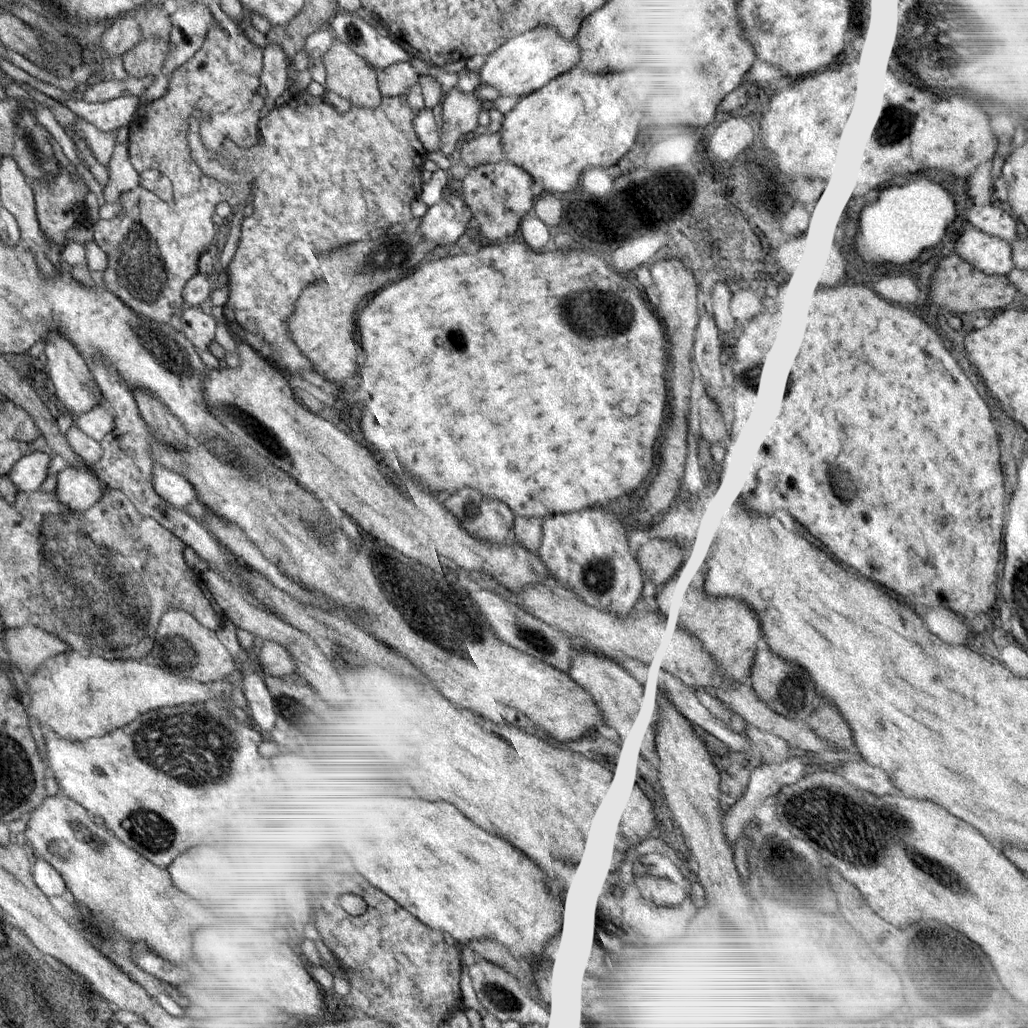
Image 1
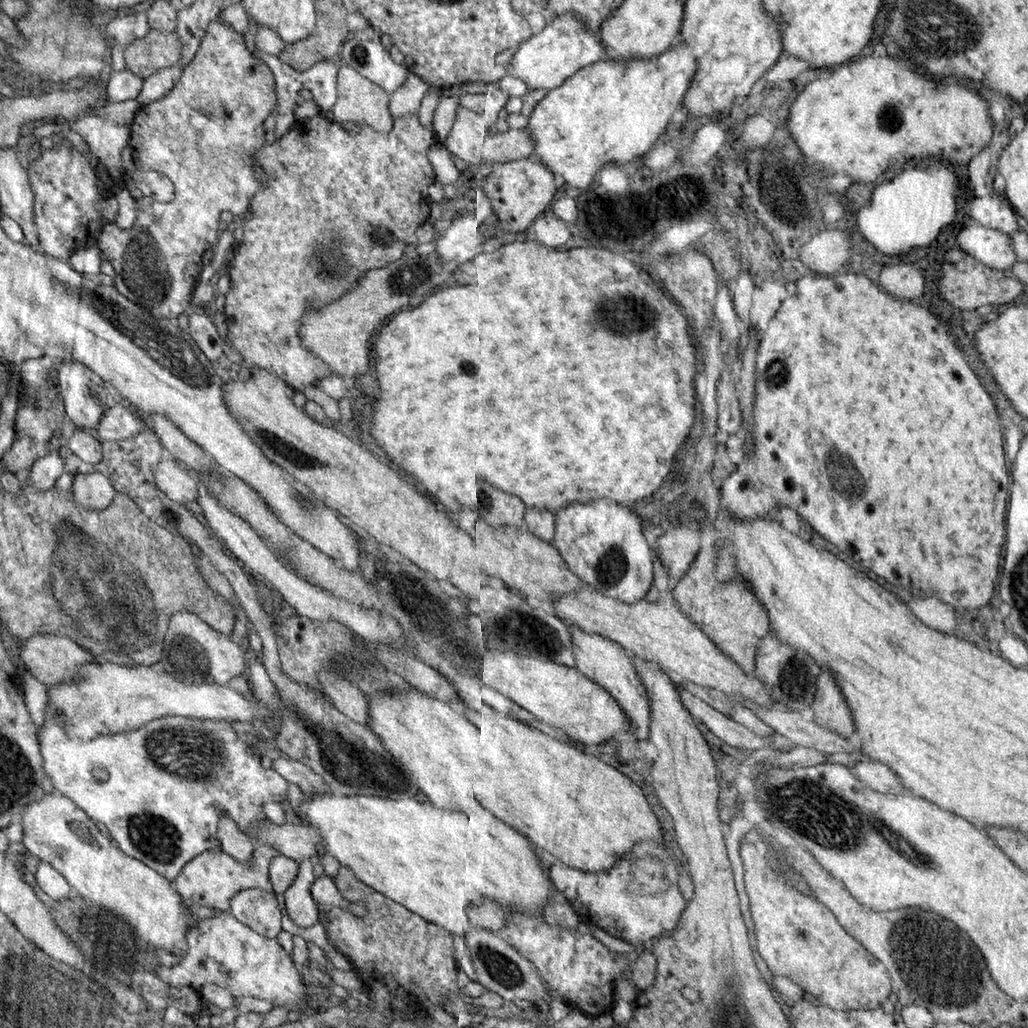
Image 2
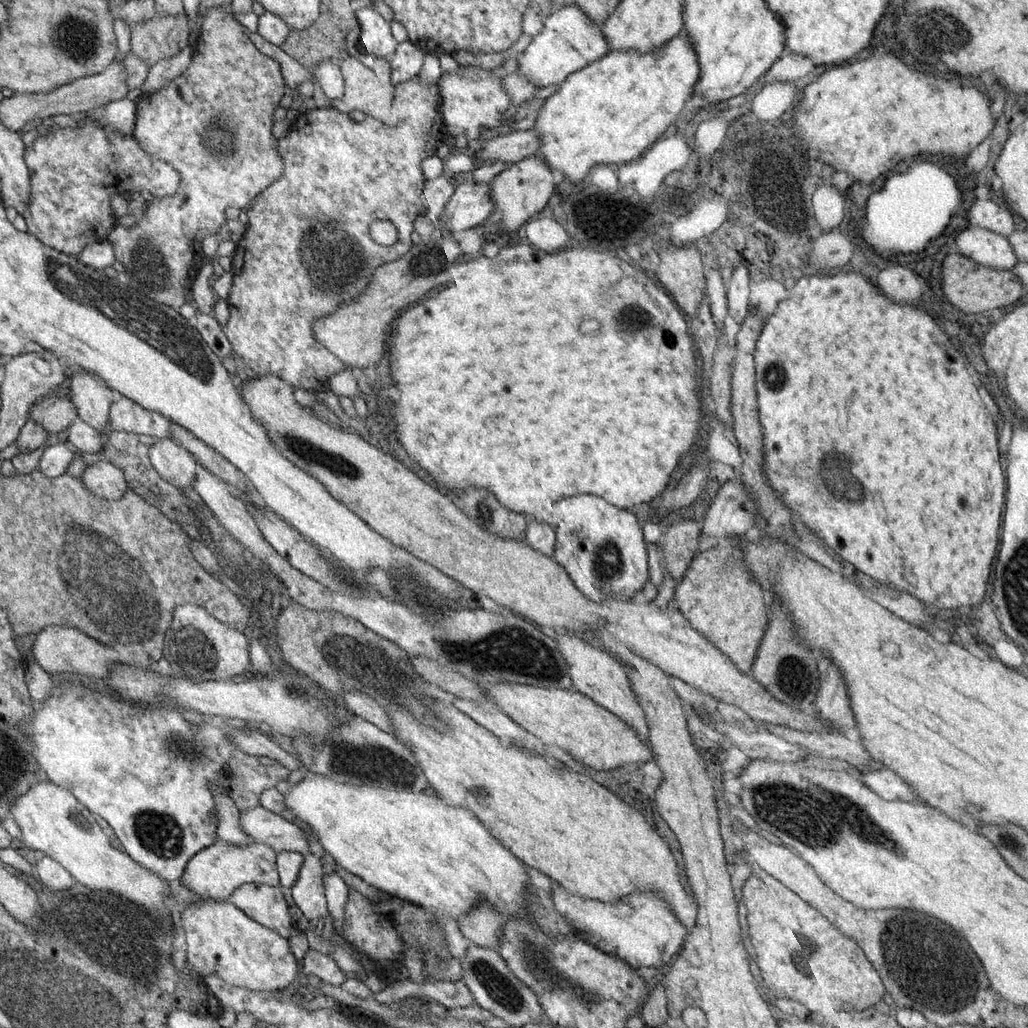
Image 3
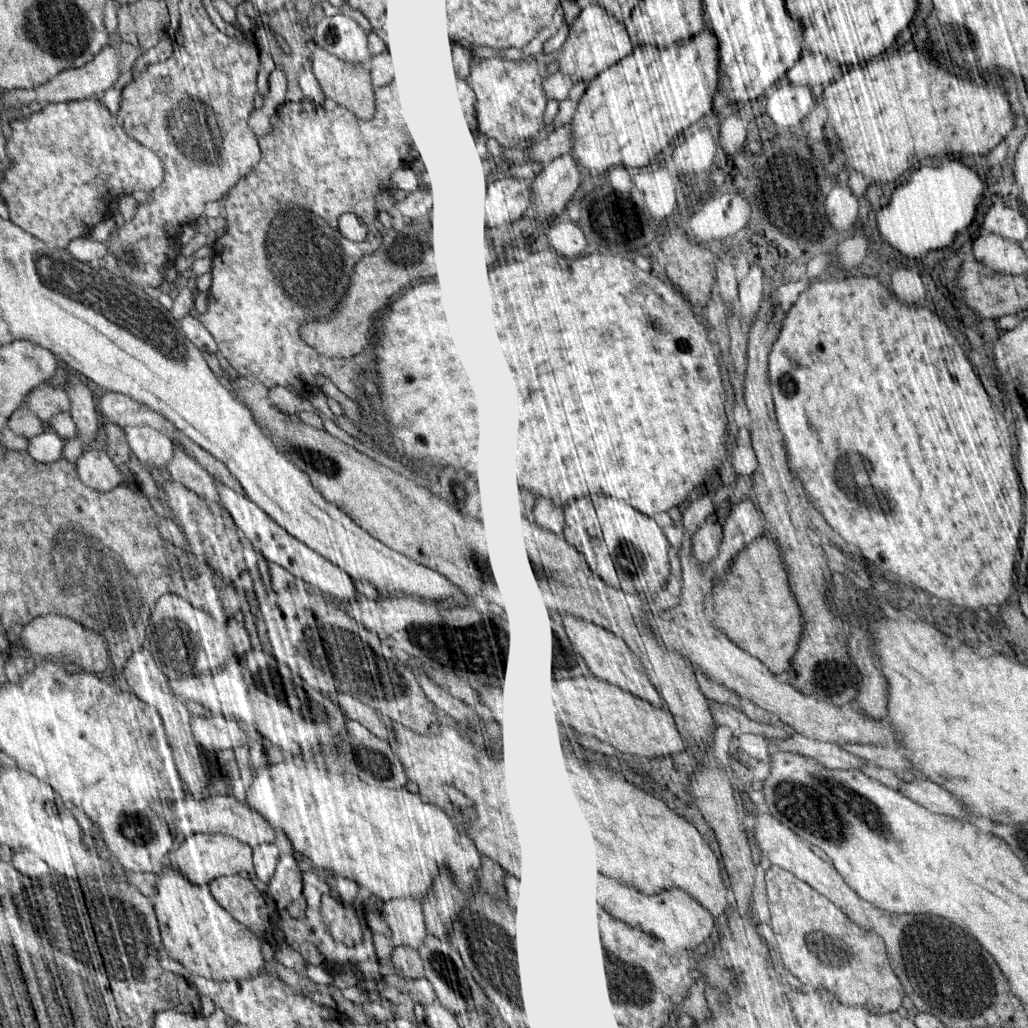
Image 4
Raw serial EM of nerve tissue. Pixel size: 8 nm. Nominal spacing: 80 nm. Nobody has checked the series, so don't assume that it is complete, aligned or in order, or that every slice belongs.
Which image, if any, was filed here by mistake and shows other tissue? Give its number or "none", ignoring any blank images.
none

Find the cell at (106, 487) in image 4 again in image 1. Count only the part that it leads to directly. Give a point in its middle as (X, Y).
(77, 490)

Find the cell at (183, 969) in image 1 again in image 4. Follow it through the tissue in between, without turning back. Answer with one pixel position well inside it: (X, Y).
(198, 932)

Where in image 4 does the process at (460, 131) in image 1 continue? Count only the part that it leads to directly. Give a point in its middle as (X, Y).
(510, 100)

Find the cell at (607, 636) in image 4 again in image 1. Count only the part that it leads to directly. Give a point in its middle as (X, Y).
(622, 700)

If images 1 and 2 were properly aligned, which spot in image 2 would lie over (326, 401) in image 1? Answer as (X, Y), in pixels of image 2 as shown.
(327, 406)

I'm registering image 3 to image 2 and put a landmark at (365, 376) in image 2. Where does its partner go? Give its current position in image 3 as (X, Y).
(370, 370)

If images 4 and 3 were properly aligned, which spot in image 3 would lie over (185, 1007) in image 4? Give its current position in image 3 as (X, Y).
(208, 1013)

